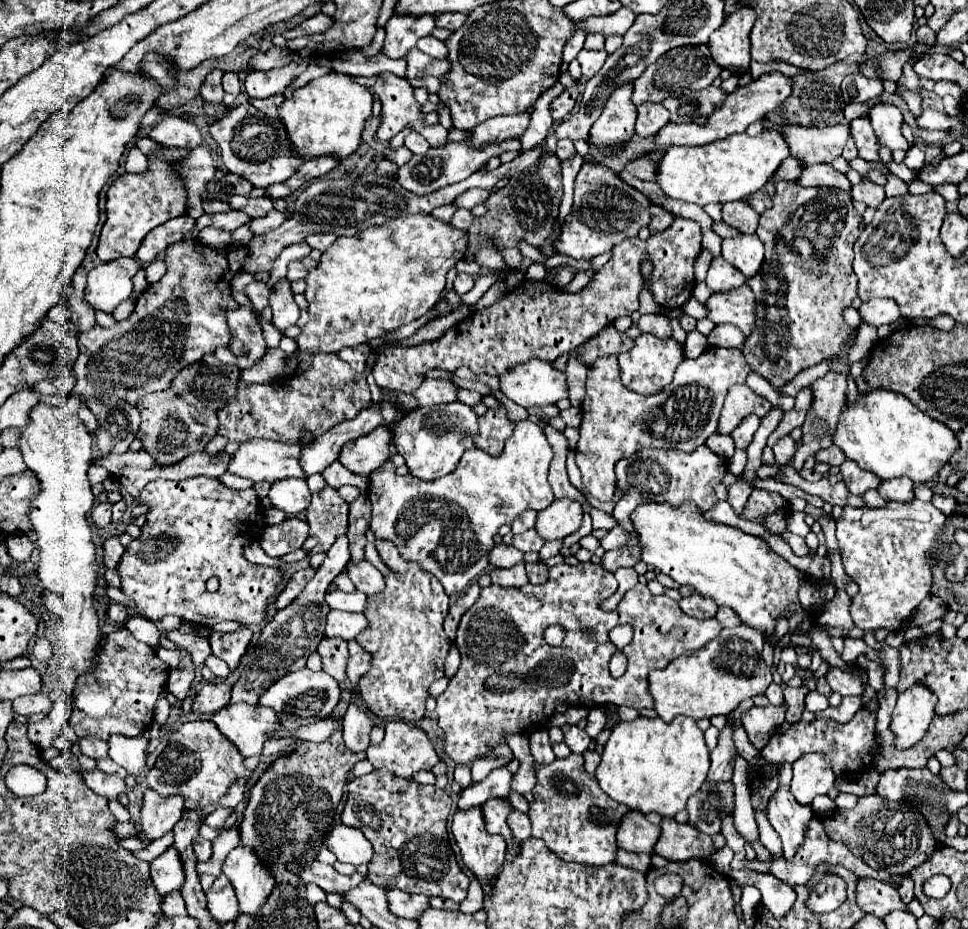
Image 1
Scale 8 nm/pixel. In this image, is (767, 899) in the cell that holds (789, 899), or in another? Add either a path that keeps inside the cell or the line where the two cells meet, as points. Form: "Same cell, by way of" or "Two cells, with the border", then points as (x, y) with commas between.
Same cell, by way of (778, 898)

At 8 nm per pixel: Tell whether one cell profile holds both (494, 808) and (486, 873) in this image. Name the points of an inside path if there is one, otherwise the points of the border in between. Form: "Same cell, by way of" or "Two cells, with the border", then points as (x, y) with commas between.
Two cells, with the border (480, 806), (480, 814), (482, 814), (484, 819), (484, 830), (487, 830), (488, 834), (500, 835), (505, 839), (508, 846)

